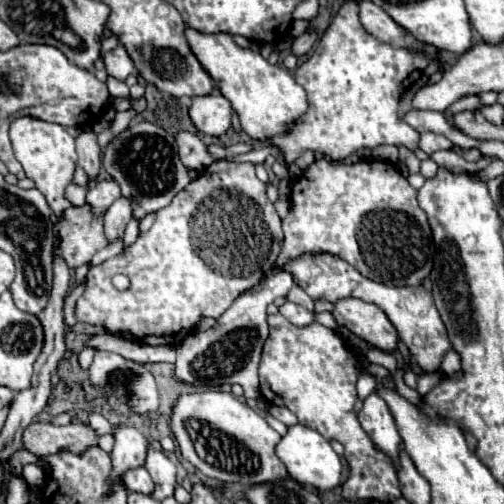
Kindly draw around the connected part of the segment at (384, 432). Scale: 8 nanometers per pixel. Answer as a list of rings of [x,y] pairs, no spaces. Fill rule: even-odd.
[[[377,388],[363,400],[363,408],[359,412],[359,422],[363,430],[369,434],[369,438],[375,442],[375,446],[397,460],[399,454],[399,442],[401,436],[397,432],[395,418],[383,398],[379,398]]]

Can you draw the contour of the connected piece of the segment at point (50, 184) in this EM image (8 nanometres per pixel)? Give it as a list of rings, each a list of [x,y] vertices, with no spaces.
[[[33,116],[15,118],[9,126],[9,138],[11,138],[11,144],[13,144],[15,158],[21,162],[27,178],[31,178],[35,182],[37,190],[41,190],[41,194],[47,198],[51,210],[57,216],[61,216],[63,210],[67,206],[71,206],[65,200],[63,190],[73,180],[73,172],[75,172],[75,162],[77,162],[75,140],[65,132],[63,126],[49,124],[45,120],[33,118]]]

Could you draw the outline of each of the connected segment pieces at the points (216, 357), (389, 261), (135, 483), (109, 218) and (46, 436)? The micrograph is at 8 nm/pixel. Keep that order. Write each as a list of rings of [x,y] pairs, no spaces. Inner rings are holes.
[[[275,272],[273,276],[265,278],[245,294],[241,294],[227,312],[215,322],[213,328],[205,332],[189,334],[177,346],[177,362],[175,362],[175,376],[189,384],[203,384],[203,386],[221,386],[221,384],[241,384],[245,390],[245,398],[259,398],[259,360],[263,344],[269,336],[267,326],[267,306],[279,298],[287,296],[293,286],[293,276],[287,272]]]
[[[319,158],[311,162],[303,174],[291,186],[291,208],[283,220],[283,250],[277,266],[283,264],[283,254],[287,258],[301,256],[305,252],[331,252],[349,262],[365,278],[381,282],[387,286],[419,286],[433,268],[433,240],[431,228],[427,224],[425,212],[417,204],[417,190],[409,186],[407,178],[395,168],[395,164],[385,160],[369,162],[331,162]]]
[[[143,466],[125,472],[123,484],[125,484],[127,490],[131,490],[131,492],[141,492],[141,494],[151,494],[151,492],[153,492],[153,480],[151,480],[149,472],[147,472]]]
[[[125,196],[115,200],[107,208],[107,212],[105,212],[105,236],[109,242],[113,242],[121,236],[127,222],[131,220],[131,214],[133,214],[133,204],[129,204],[129,200],[125,200]]]
[[[33,422],[27,426],[23,444],[31,454],[47,456],[61,450],[71,450],[75,454],[83,452],[89,446],[95,446],[99,436],[91,426],[85,424],[67,424],[53,426],[49,422]]]

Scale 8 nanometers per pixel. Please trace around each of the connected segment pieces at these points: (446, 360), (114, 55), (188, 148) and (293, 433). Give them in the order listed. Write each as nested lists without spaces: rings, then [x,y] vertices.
[[[447,352],[447,354],[443,356],[441,370],[443,370],[445,374],[455,374],[459,368],[461,368],[461,364],[459,364],[459,356],[457,356],[457,352]]]
[[[117,46],[115,50],[107,52],[103,56],[103,60],[105,60],[105,66],[107,66],[107,74],[113,76],[113,78],[117,78],[117,80],[121,80],[121,82],[125,82],[125,78],[135,70],[133,62],[127,56],[127,52],[125,52],[123,46]]]
[[[189,132],[177,134],[177,146],[179,146],[179,158],[181,158],[181,162],[187,168],[201,168],[201,170],[205,170],[207,166],[216,161],[209,154],[207,146],[195,134],[189,134]]]
[[[303,424],[289,426],[289,432],[285,436],[281,436],[279,444],[275,446],[275,454],[285,464],[289,476],[303,486],[331,490],[341,484],[341,460],[339,460],[337,452],[333,450],[333,446],[327,438],[323,438],[317,430],[313,430],[309,426],[303,426]]]

